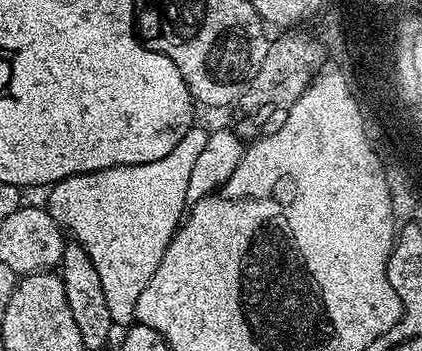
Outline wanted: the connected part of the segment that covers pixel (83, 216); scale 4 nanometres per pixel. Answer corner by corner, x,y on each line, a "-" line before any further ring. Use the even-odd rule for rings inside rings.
192,127
181,139
181,143
177,143
177,147
173,147
173,151
165,155
165,159
140,165
109,167
105,171
79,173
50,186
48,193
51,194
45,202
47,214
70,236
72,233
75,236
72,238
90,255
91,262
97,267
97,275
101,278
101,288
105,291
105,304
109,306
109,315
116,326
127,327
135,321
137,299
141,299
141,291
149,287
153,271
161,267
161,255
165,255
173,235
179,230
185,210
205,199
205,195
221,188
233,175
244,152
244,142
239,142
238,135
227,129
217,130
207,141
205,130

